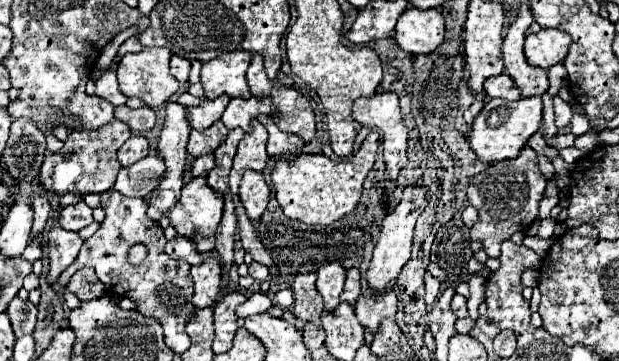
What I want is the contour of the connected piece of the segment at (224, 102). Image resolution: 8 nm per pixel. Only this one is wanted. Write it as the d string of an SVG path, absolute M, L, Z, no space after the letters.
M220 96L216 100L204 100L200 106L196 108L186 108L186 118L190 122L192 130L206 130L210 128L210 124L218 122L224 108L228 106L230 98L228 96Z

